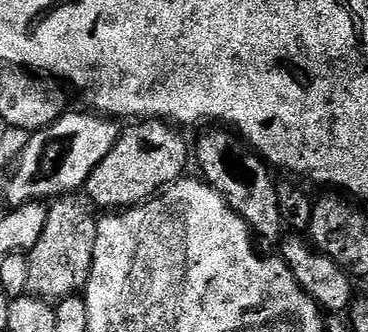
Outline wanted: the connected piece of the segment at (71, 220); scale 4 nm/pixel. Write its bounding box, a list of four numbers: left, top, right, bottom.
[26,195,97,303]

